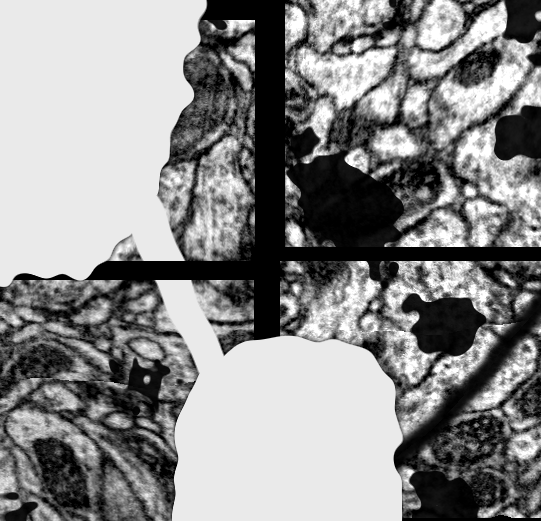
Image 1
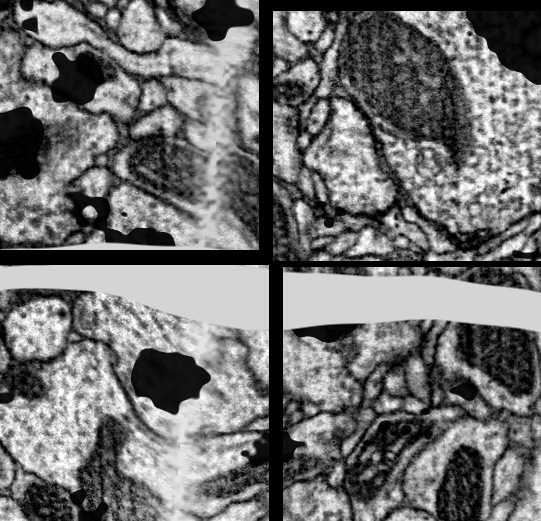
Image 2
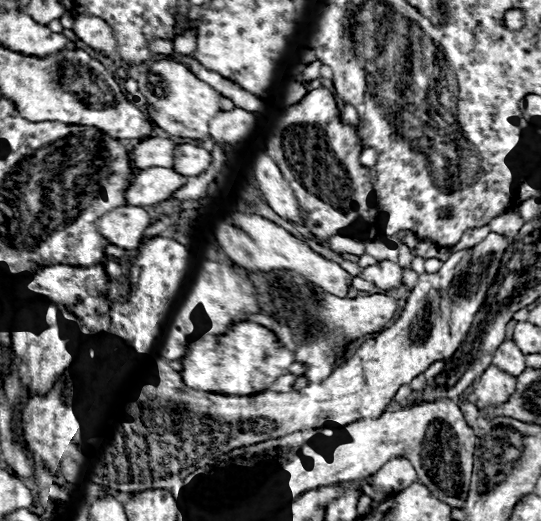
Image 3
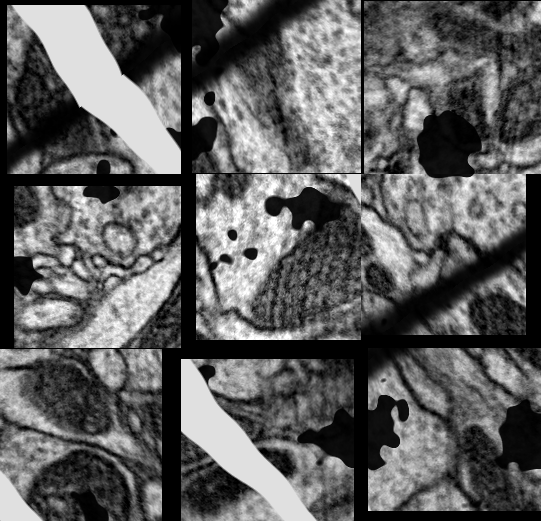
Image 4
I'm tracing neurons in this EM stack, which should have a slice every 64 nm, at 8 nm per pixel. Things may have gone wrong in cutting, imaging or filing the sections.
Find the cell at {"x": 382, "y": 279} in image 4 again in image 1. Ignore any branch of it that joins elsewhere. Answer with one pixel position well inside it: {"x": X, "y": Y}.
{"x": 442, "y": 22}

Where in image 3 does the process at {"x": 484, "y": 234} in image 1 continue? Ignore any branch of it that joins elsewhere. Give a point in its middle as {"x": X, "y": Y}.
{"x": 123, "y": 226}

